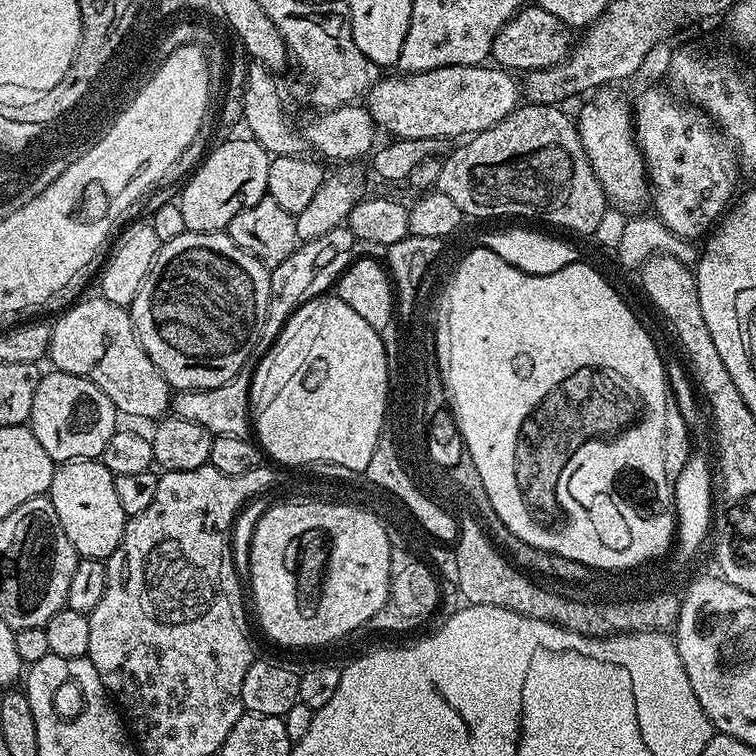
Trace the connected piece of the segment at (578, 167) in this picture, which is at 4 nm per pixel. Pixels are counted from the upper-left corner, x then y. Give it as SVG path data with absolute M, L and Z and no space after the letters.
M521 103L502 122L490 126L486 130L475 133L471 138L465 139L461 148L456 148L448 157L443 157L442 174L438 174L438 182L435 191L444 192L446 198L456 203L464 211L465 217L472 216L533 216L536 220L545 220L548 224L557 224L560 228L569 228L572 232L588 232L594 234L598 230L598 224L602 220L604 212L609 211L610 203L607 194L603 192L602 183L599 182L594 167L590 164L586 150L579 136L577 121L562 112L560 107L554 104L529 104Z

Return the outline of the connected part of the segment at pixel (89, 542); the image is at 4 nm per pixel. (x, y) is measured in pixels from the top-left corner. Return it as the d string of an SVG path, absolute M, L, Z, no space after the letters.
M100 459L69 460L61 463L52 473L52 484L47 490L47 496L54 502L54 511L58 514L58 522L62 522L62 530L66 530L66 538L74 546L77 557L85 560L107 561L112 551L120 545L124 533L126 517L122 506L118 503L118 493L114 490L116 477Z

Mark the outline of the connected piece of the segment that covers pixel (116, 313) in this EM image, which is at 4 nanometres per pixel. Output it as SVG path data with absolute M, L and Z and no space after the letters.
M102 298L84 300L64 312L51 325L52 337L48 343L47 359L57 372L84 376L106 398L110 398L117 413L137 416L140 420L156 422L169 411L170 385L150 362L150 354L141 346L132 325L128 308L119 308Z

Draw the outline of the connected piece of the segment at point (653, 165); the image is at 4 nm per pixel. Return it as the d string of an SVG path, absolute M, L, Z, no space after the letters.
M644 88L640 92L640 97L634 100L635 139L644 156L650 185L650 204L656 207L653 208L655 215L683 240L696 242L711 233L737 195L738 157L728 137L713 124L701 108L661 88Z

